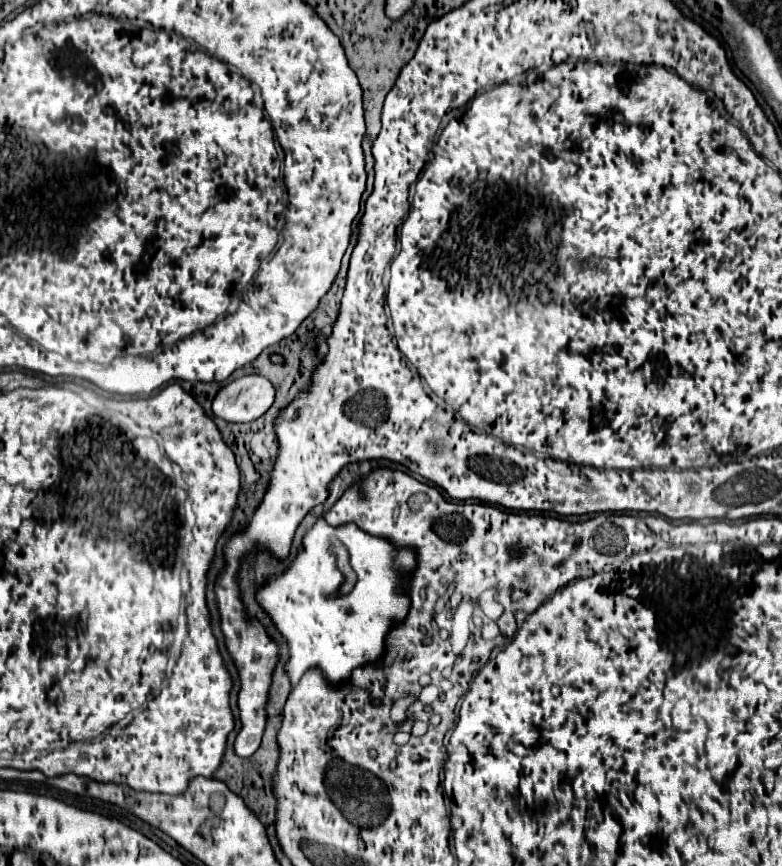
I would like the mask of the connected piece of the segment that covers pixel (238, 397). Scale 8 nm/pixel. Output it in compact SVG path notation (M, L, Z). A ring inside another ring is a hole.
M244 375L226 383L212 403L216 417L228 423L258 419L274 403L274 385L260 375Z

